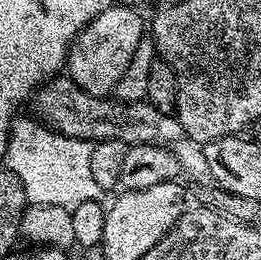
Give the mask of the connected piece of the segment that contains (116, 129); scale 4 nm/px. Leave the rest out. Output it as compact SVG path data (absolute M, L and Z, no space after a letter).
M56 77L35 92L35 103L37 111L35 114L53 131L58 131L62 135L89 141L117 139L129 145L153 143L176 154L181 172L185 176L193 175L196 179L205 180L209 178L208 161L203 146L195 143L186 133L186 129L182 129L175 114L159 112L147 101L119 103L108 97L86 93L67 77Z

